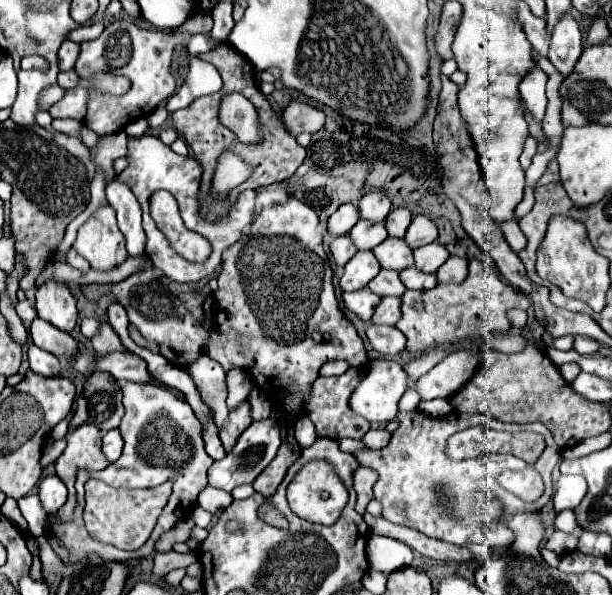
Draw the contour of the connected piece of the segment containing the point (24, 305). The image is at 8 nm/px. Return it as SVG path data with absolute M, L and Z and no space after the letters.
M28 299L18 301L18 303L16 303L16 311L18 311L18 315L20 315L22 321L26 321L26 317L28 317L28 319L34 319L34 317L36 317L36 309L30 305Z

